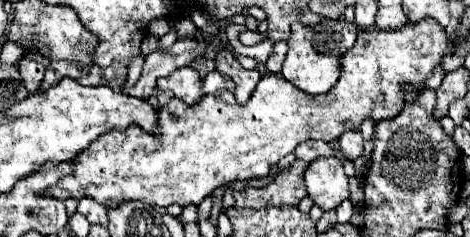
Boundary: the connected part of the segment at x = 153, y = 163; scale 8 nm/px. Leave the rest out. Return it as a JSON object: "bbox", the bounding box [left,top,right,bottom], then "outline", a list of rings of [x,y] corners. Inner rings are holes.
{"bbox":[47,18,453,208],"outline":[[[425,18],[415,24],[405,24],[399,30],[363,30],[357,36],[355,46],[341,56],[341,74],[337,84],[323,96],[309,96],[293,88],[281,74],[265,74],[261,76],[253,96],[245,106],[235,102],[231,92],[205,94],[197,104],[185,104],[183,100],[173,98],[169,106],[159,110],[159,122],[163,128],[163,136],[149,136],[137,126],[129,126],[125,132],[111,130],[105,136],[99,136],[87,150],[83,150],[75,158],[73,172],[65,174],[53,188],[49,188],[47,196],[53,198],[93,198],[105,208],[115,208],[127,200],[139,200],[145,206],[167,208],[171,204],[179,206],[199,206],[205,196],[209,196],[215,188],[225,186],[235,180],[249,178],[265,178],[269,174],[271,164],[279,162],[279,158],[291,154],[305,140],[337,140],[347,130],[359,130],[363,120],[389,120],[395,118],[421,88],[425,88],[425,78],[433,72],[433,68],[441,62],[445,54],[453,52],[453,42],[449,48],[449,36],[443,26],[435,20]]]}

